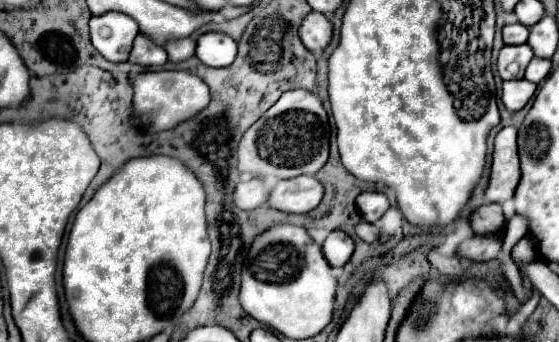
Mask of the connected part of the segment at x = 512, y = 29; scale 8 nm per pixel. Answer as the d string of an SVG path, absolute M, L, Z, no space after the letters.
M518 22L510 24L510 26L504 26L502 28L502 40L504 40L504 44L510 44L510 46L524 44L528 40L528 28L518 24Z

